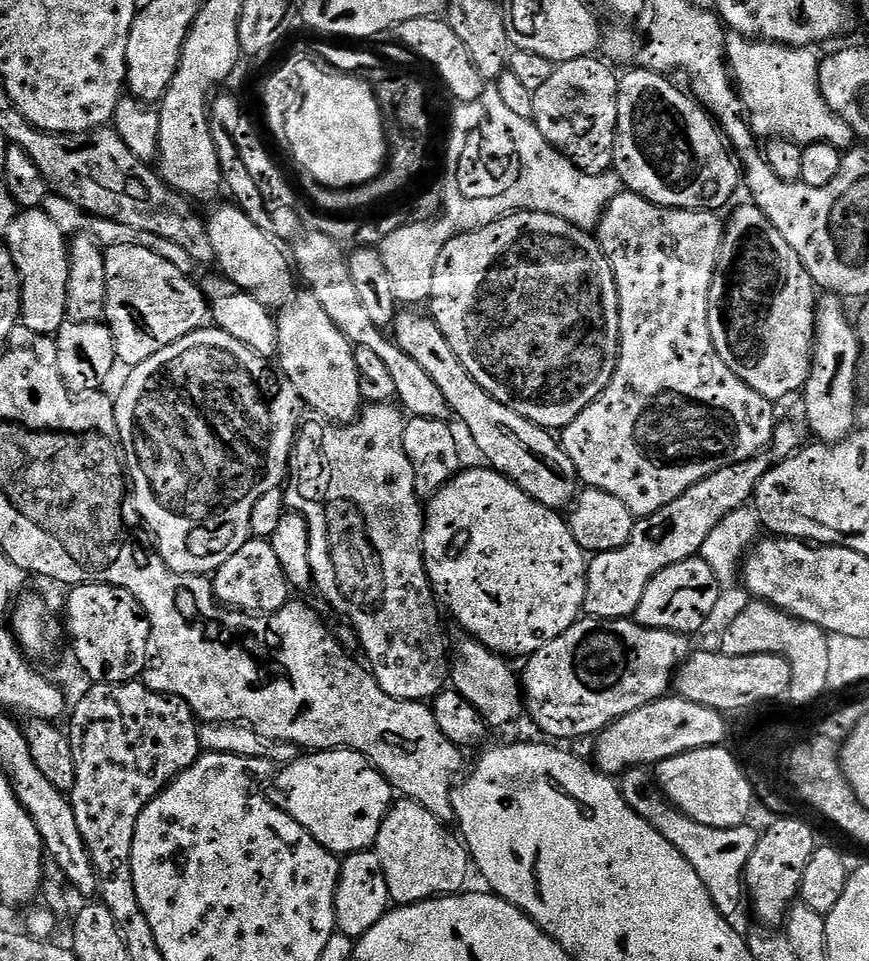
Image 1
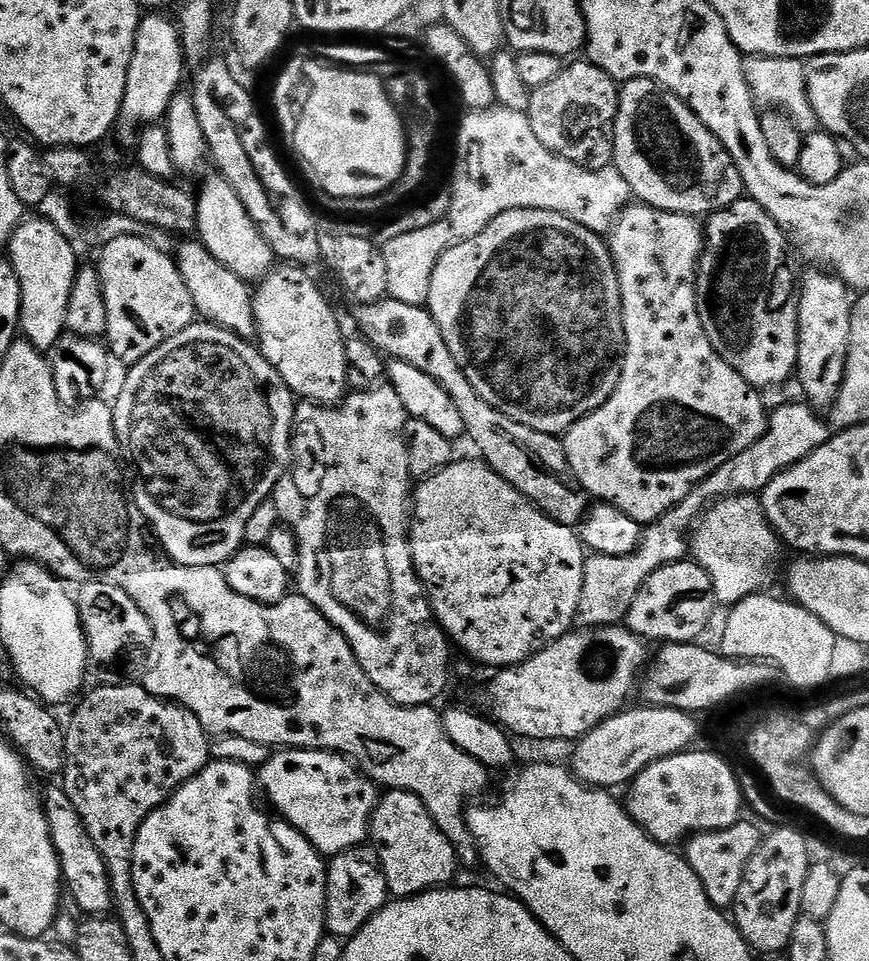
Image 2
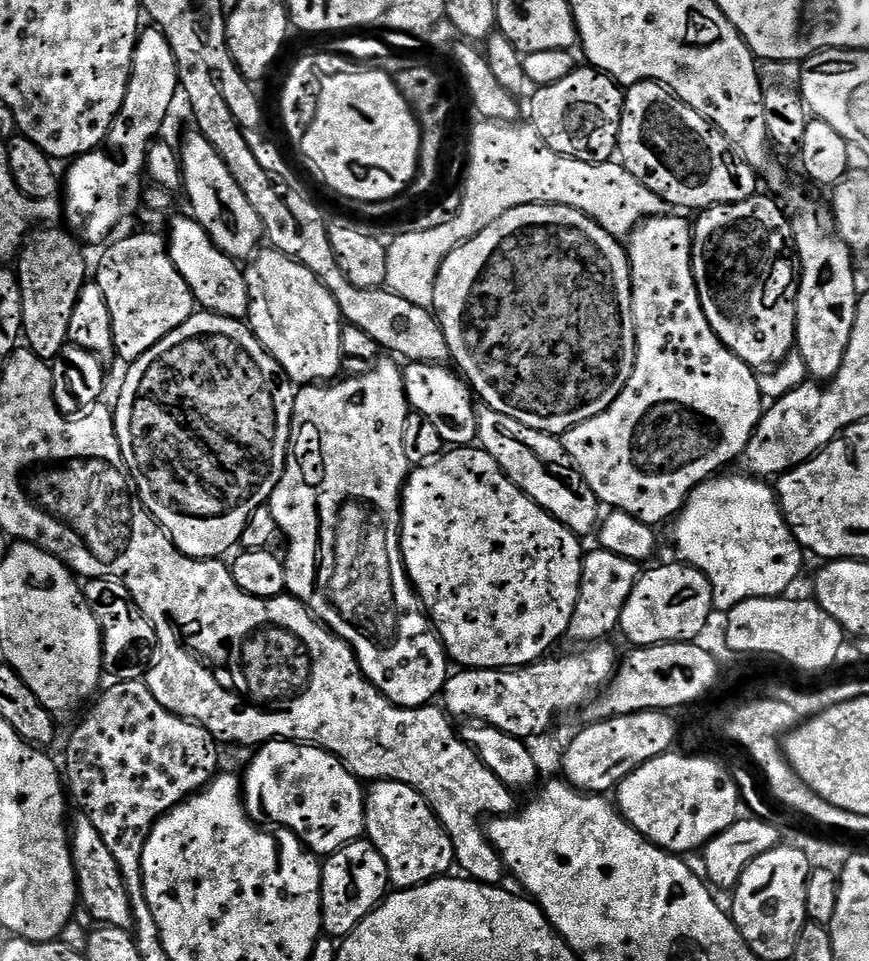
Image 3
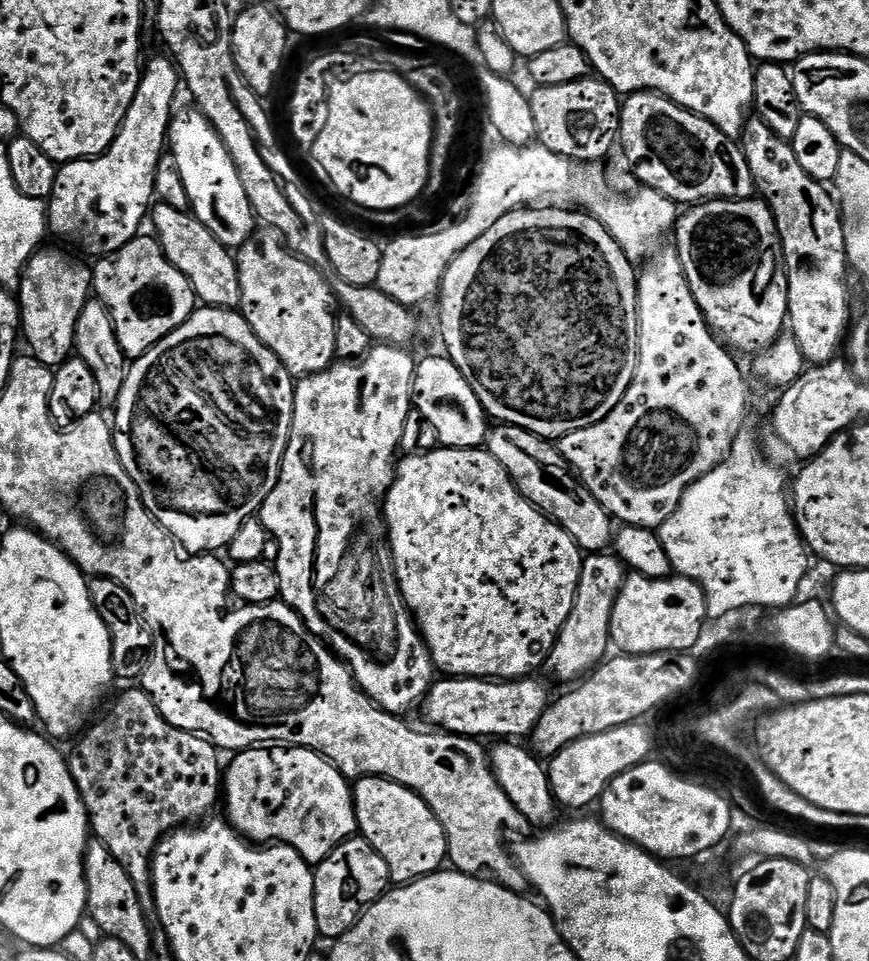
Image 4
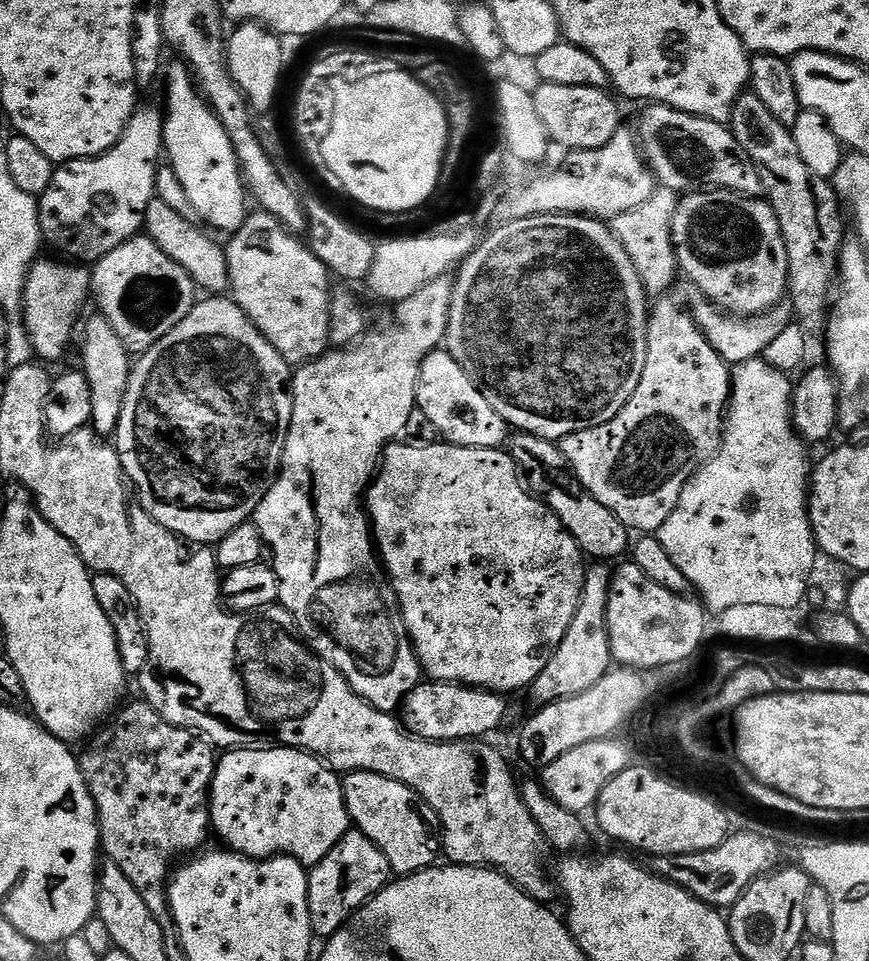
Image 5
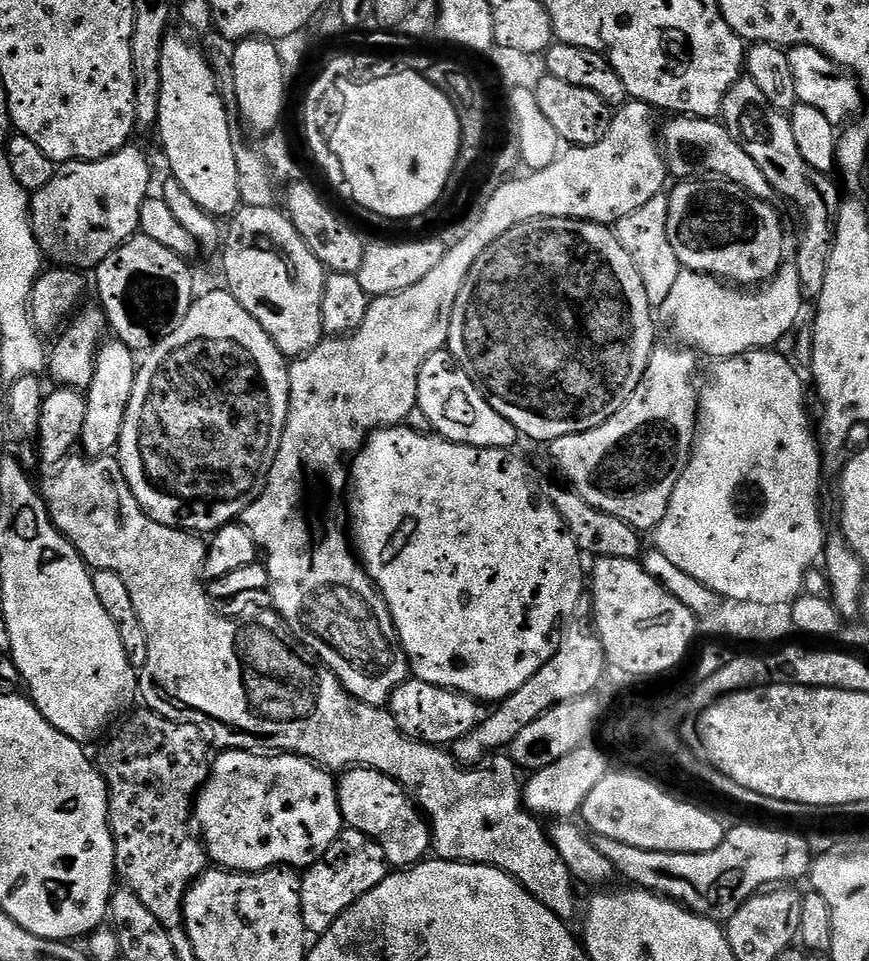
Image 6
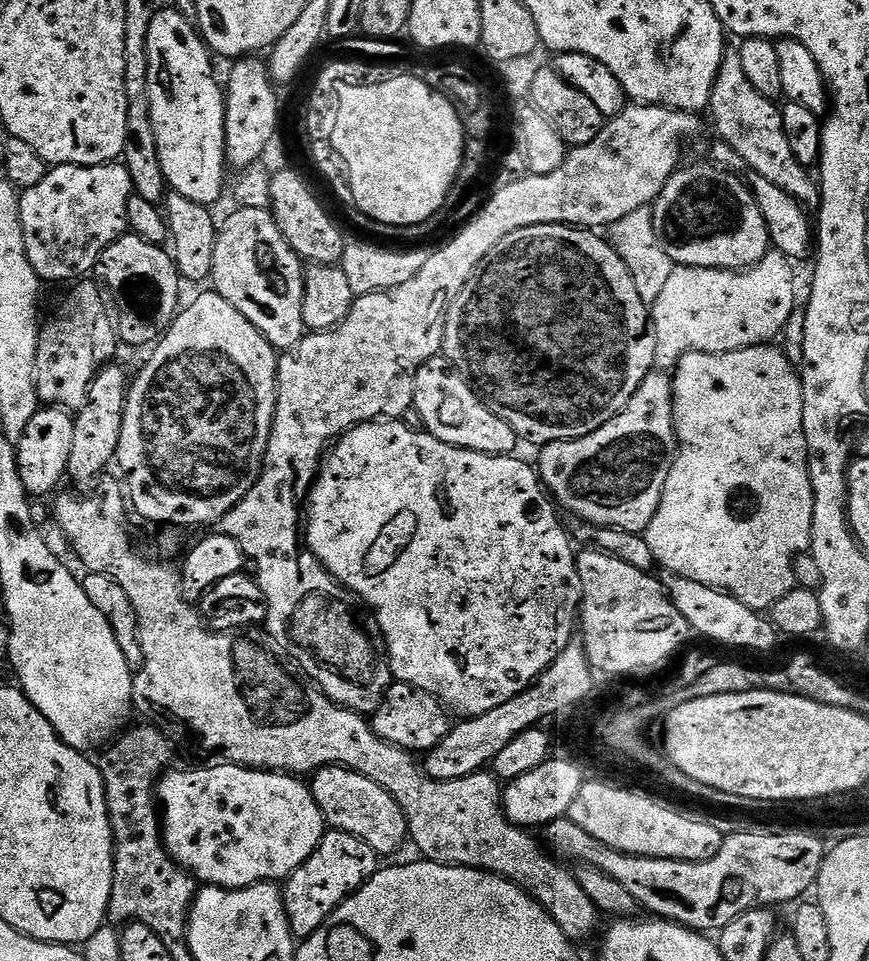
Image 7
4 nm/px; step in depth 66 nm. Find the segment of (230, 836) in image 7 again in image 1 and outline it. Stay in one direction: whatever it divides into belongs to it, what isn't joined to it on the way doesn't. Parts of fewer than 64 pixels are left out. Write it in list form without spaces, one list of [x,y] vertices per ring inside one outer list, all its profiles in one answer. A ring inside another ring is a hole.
[[[348,748],[297,755],[275,773],[275,780],[277,790],[284,795],[284,811],[326,851],[337,854],[369,851],[394,803],[394,789],[388,779],[365,756]]]

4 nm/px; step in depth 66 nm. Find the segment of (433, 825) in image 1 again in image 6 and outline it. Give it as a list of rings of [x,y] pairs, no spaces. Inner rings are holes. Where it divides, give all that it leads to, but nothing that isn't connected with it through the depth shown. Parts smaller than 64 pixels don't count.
[[[349,768],[339,777],[336,793],[345,825],[378,842],[393,869],[410,868],[429,855],[432,829],[398,782],[373,768]]]

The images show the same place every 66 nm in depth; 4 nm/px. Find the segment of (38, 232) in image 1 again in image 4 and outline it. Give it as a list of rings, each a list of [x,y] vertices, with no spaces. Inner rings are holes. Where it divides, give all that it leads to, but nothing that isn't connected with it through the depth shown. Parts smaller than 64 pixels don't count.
[[[41,247],[28,260],[27,266],[20,273],[18,303],[22,340],[28,343],[27,351],[38,362],[53,370],[61,368],[66,361],[73,359],[76,343],[74,326],[82,315],[82,306],[94,292],[94,272],[79,255],[60,248]],[[68,251],[68,252],[63,252]],[[76,255],[76,256],[71,256]],[[80,260],[81,261],[80,261]]]

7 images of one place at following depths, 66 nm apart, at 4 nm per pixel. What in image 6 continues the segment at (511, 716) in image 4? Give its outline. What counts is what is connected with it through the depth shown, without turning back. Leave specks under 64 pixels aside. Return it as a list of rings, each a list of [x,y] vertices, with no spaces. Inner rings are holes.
[[[415,678],[403,680],[397,686],[390,701],[390,711],[405,736],[419,740],[422,744],[437,746],[455,745],[458,738],[474,731],[490,713],[481,701],[454,692],[451,688],[439,688]]]

